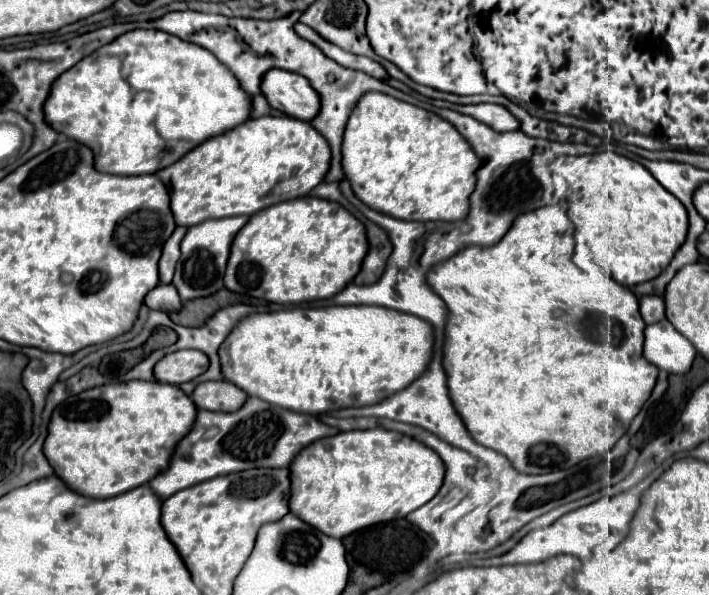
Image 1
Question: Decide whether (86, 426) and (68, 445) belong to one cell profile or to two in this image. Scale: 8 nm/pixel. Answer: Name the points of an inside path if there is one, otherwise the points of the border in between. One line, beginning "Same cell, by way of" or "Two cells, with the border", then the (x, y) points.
Same cell, by way of (69, 447)

